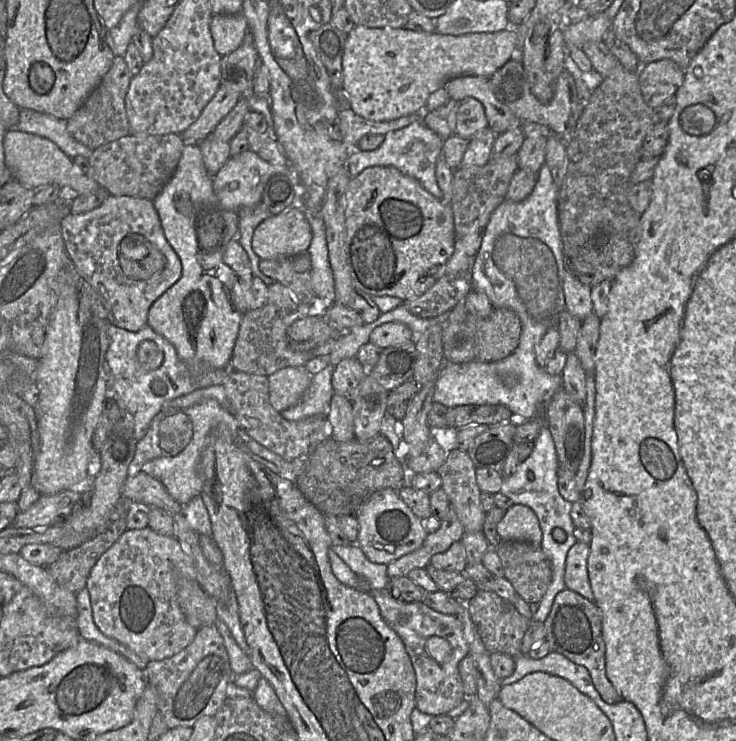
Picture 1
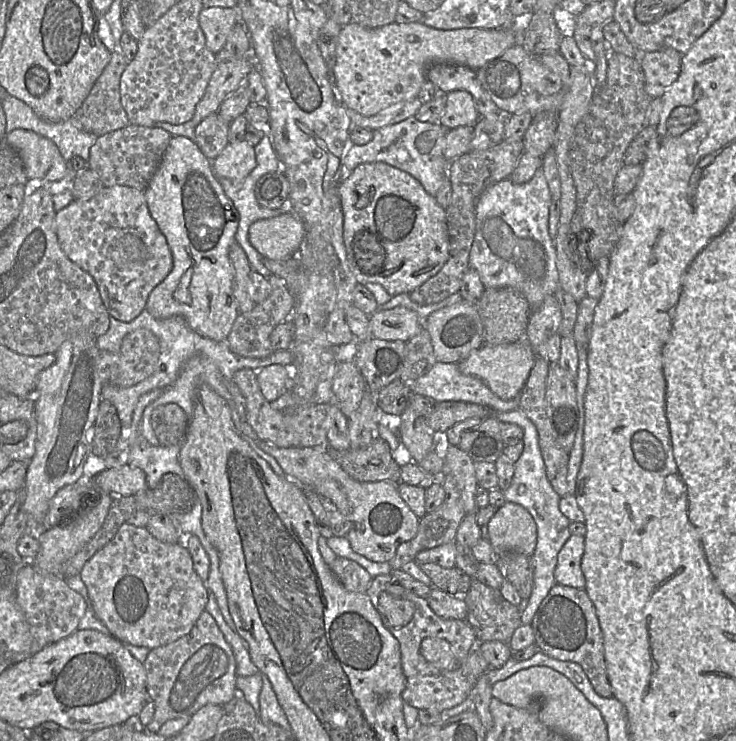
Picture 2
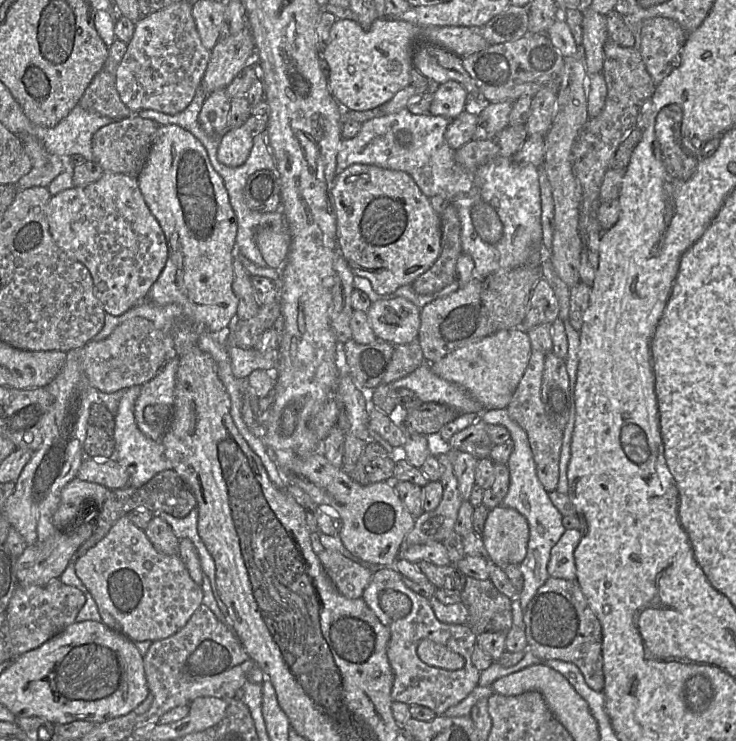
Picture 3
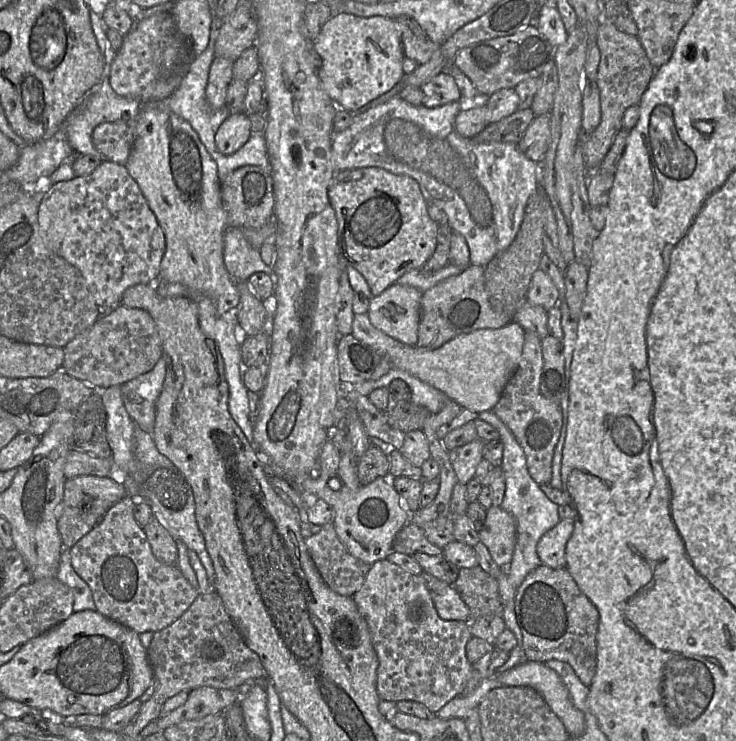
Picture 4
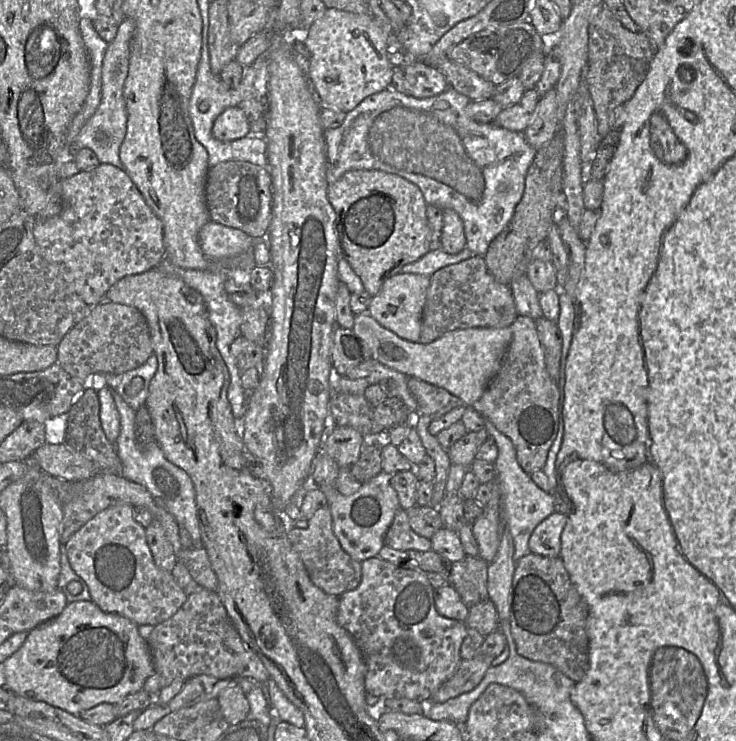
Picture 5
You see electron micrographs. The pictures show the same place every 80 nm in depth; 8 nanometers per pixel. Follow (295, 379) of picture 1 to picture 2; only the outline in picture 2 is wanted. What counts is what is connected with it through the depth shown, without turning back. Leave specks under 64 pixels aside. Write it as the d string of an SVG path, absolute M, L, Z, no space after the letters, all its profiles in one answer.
M270 365L253 371L256 373L262 395L269 403L296 385L294 365Z

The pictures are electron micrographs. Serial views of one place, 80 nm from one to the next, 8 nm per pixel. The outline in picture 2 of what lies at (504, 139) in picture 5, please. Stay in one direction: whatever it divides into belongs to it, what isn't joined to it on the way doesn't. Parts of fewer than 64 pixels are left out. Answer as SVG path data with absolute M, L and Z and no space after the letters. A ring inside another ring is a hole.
M412 116L396 124L387 125L373 131L373 138L365 145L350 144L343 157L343 168L347 173L358 165L372 162L385 162L409 173L424 189L436 196L448 175L450 162L444 157L447 129L442 124L421 122ZM540 168L532 179L526 183L516 184L510 178L507 178L487 187L478 197L475 206L475 237L470 250L470 267L478 272L486 288L509 287L518 291L527 300L531 310L539 308L547 296L555 295L556 291L560 288L556 248L554 240L549 233L549 208L551 202L552 197L548 182Z

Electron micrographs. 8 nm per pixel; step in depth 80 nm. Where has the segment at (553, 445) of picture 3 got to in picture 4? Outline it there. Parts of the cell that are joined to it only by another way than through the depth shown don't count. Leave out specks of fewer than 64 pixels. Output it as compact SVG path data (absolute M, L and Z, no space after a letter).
M525 331L521 360L491 411L511 431L522 447L530 476L537 484L549 484L554 450L561 431L562 412L558 403L545 398L540 392L542 368L541 341L534 332Z

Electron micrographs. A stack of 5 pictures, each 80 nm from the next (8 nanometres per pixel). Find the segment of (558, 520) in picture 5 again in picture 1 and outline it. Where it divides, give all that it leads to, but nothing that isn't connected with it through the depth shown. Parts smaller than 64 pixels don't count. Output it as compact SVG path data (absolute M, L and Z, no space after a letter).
M579 541L569 549L565 563L564 581L567 589L594 602L587 570L589 553L590 546Z

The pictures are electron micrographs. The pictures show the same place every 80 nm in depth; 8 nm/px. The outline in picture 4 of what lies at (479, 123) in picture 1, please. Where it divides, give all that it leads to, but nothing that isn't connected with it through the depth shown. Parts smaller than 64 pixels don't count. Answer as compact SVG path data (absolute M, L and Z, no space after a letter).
M442 71L437 74L429 82L425 83L421 87L421 90L424 95L423 106L428 108L434 108L461 100L461 92L449 71Z

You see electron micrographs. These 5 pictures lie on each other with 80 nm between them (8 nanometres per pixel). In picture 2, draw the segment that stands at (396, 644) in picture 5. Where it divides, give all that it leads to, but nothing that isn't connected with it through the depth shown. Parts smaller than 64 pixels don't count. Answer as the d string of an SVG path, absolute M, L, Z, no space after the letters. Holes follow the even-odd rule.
M391 574L374 577L365 593L376 610L379 595L383 591L408 600L414 605L414 615L404 627L394 628L387 622L385 615L382 618L385 627L399 642L401 666L406 680L405 689L402 692L404 704L408 704L417 710L427 710L438 714L461 704L471 694L474 687L467 676L467 658L472 650L479 645L474 629L467 620L444 619L437 616L429 607L426 599L416 596L398 583L393 582ZM425 638L446 640L457 658L459 667L452 671L440 670L425 661L420 653L420 644Z

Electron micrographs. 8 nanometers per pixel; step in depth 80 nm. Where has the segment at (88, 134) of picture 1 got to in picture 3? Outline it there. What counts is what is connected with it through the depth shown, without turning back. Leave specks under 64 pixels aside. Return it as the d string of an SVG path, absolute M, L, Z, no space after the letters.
M115 39L109 48L109 55L100 72L89 84L79 105L88 112L119 121L133 115L120 100L116 89L116 72L127 50L127 44Z

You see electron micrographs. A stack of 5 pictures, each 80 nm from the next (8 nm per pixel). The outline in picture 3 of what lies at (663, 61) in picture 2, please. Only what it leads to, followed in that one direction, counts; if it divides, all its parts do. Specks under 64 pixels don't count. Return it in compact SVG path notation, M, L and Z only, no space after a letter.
M655 17L643 22L639 52L655 86L679 66L686 33L675 21Z

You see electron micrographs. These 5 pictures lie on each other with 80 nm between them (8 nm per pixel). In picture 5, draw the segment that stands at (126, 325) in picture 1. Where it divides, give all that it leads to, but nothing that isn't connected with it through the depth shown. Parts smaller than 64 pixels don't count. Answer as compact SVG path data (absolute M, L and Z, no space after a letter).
M100 163L95 168L79 171L75 175L62 180L61 198L62 210L58 215L46 219L35 219L33 229L34 239L40 248L43 257L49 263L55 265L58 268L63 280L68 285L68 287L71 288L88 305L94 306L97 303L104 301L105 295L109 288L121 278L129 275L140 274L150 269L156 268L165 257L163 223L148 206L142 194L124 169L116 167L112 164Z

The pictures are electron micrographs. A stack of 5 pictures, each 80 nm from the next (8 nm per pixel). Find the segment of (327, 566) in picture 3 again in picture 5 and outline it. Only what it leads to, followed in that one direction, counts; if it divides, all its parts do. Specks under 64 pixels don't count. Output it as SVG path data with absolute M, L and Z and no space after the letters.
M329 506L318 509L307 519L306 528L292 528L288 540L299 556L311 582L329 595L340 596L355 589L362 577L361 562L353 560L340 546L333 533L332 515Z

